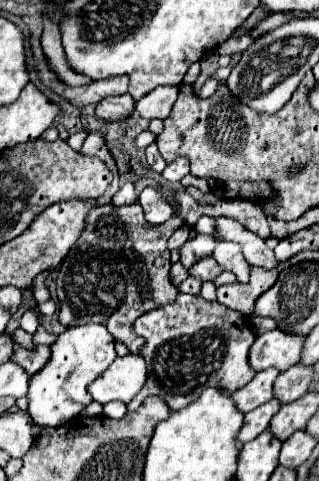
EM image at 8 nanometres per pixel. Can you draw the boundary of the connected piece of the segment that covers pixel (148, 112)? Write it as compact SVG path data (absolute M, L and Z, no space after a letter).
M156 87L136 103L136 111L144 119L166 119L178 97L178 87Z

